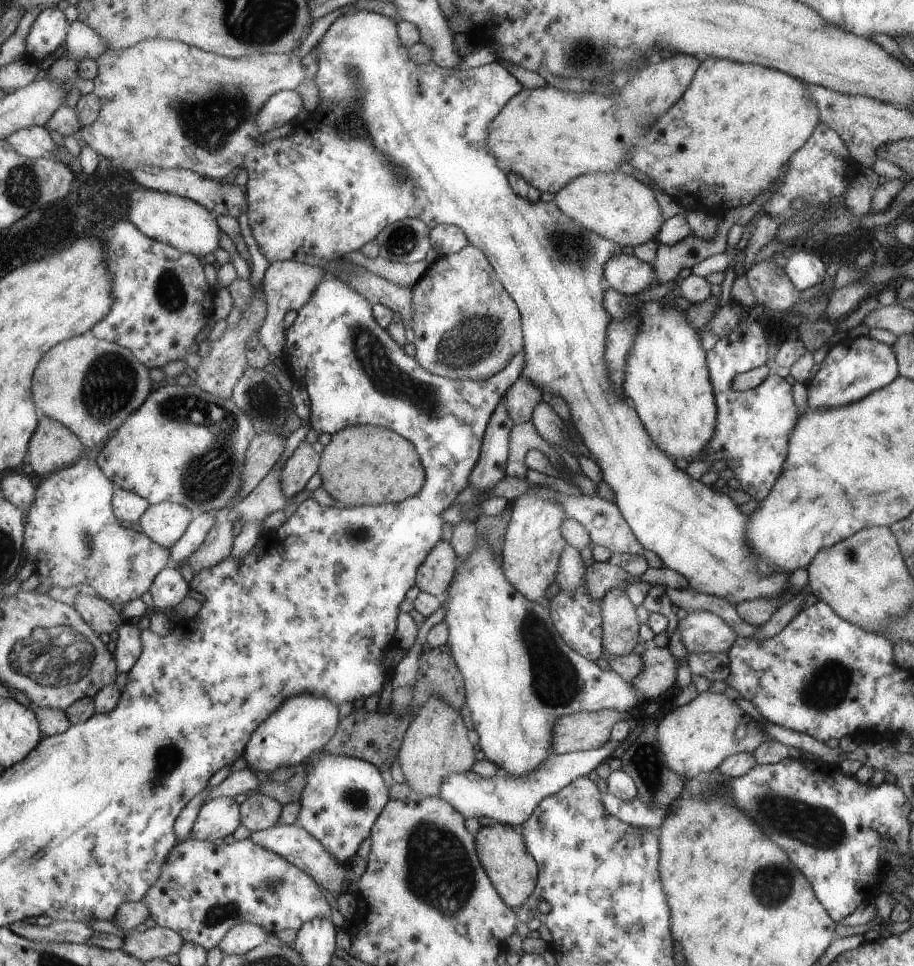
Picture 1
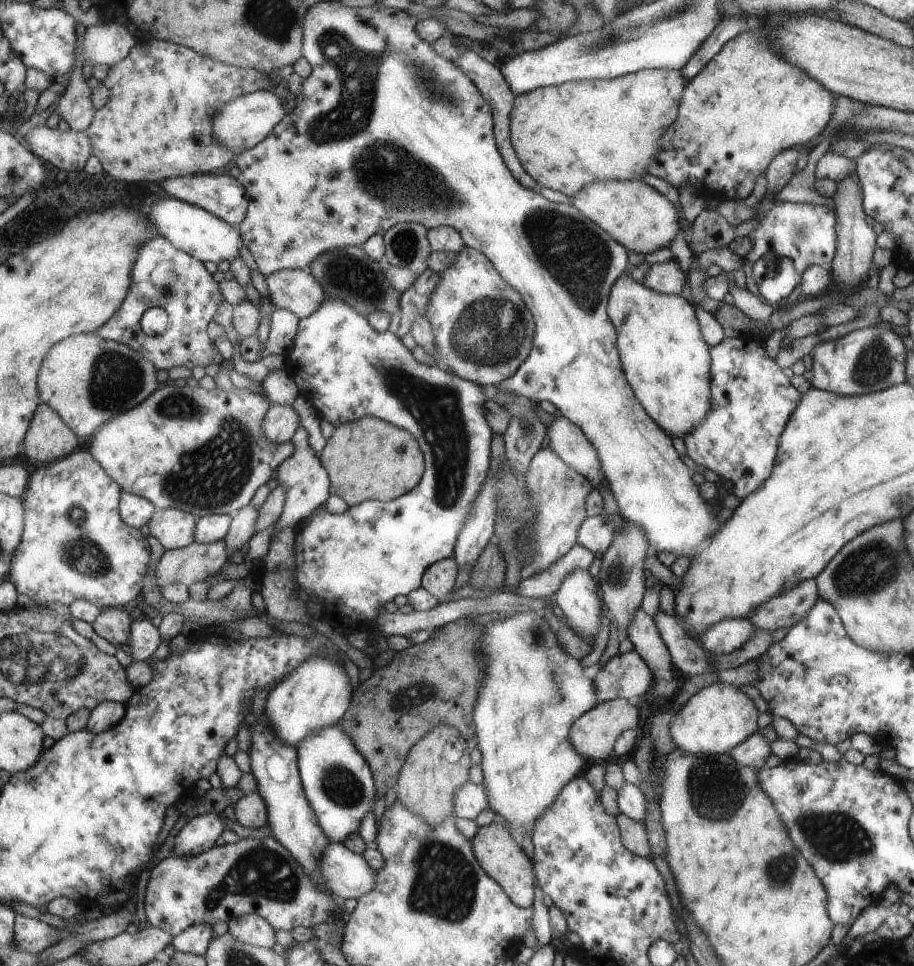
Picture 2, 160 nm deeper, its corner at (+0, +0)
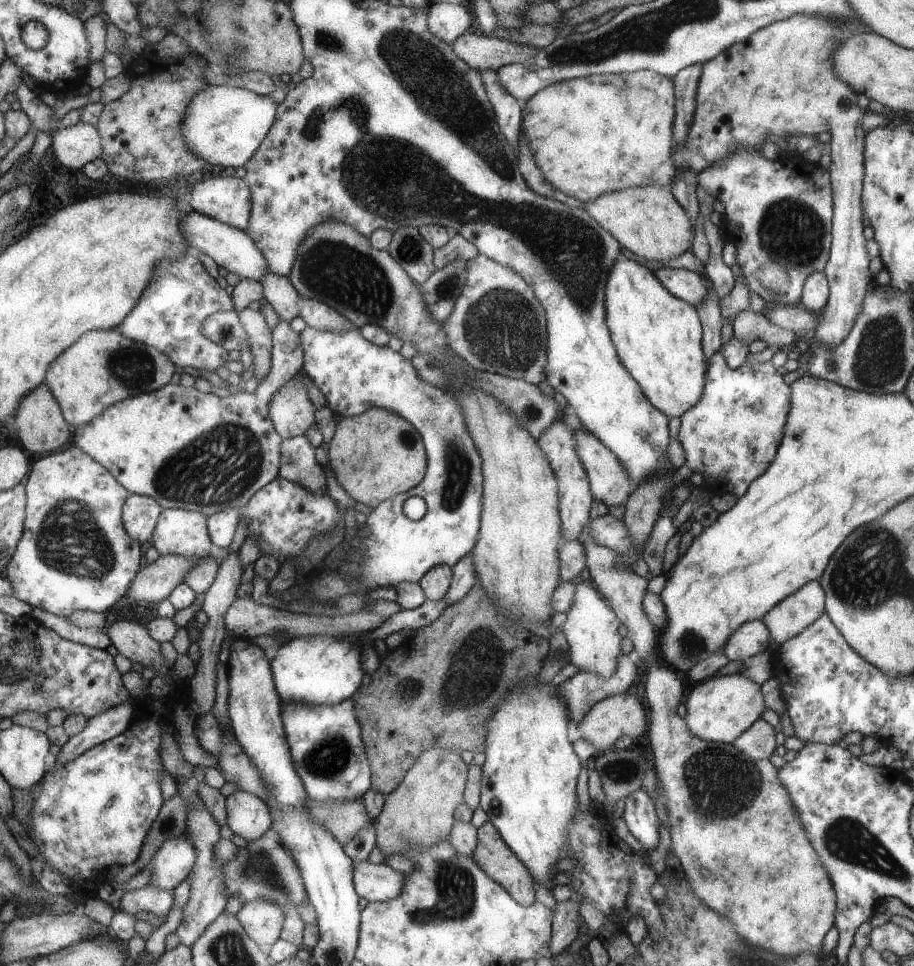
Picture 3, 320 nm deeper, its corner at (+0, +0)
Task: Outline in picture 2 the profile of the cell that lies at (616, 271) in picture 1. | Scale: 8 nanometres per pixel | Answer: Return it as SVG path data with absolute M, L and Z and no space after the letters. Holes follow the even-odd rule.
M675 258L657 264L642 262L640 266L630 266L628 273L648 288L666 295L680 295L687 284L687 276Z

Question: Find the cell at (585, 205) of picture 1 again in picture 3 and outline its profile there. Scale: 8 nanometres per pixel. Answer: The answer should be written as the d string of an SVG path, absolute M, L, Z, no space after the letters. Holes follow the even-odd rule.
M654 185L630 187L622 191L604 193L585 205L584 210L591 213L621 246L636 254L638 258L666 262L692 250L695 235L693 222L670 188Z

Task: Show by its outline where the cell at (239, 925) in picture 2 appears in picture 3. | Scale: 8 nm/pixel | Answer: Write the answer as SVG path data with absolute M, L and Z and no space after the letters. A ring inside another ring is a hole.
M262 897L244 903L236 916L244 932L263 949L269 949L280 939L287 917L280 903Z

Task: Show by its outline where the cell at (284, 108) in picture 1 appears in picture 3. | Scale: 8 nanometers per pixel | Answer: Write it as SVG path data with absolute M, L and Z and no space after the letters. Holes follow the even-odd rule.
M208 85L204 90L198 92L188 103L184 113L182 133L187 147L197 156L209 163L216 171L230 168L237 169L244 166L259 150L260 144L267 138L268 131L278 118L278 105L269 97L257 95L249 89L241 89L225 85Z

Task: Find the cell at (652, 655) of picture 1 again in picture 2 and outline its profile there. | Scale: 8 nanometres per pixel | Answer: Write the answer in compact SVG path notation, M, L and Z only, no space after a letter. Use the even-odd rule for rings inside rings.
M634 649L612 656L593 679L597 700L626 700L644 696L654 683L653 672Z

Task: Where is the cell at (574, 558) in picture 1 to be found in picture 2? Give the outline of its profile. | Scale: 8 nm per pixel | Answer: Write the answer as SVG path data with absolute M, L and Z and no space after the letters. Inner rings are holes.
M574 569L552 595L554 604L562 609L565 624L592 646L602 626L604 604L599 594L596 578L588 570Z

